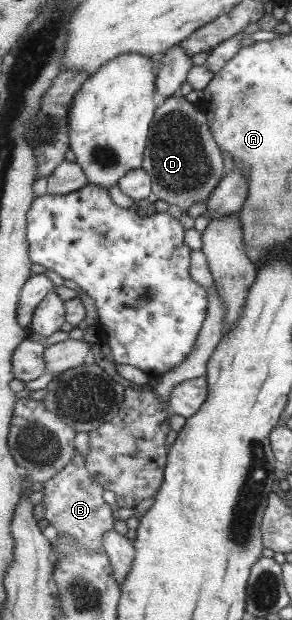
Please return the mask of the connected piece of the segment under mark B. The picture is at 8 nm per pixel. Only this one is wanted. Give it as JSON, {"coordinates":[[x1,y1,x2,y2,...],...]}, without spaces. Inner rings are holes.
{"coordinates":[[76,451,74,459,55,476,43,484,43,514,45,520,57,529,58,536,72,536,86,547,88,552,95,552,103,547,103,537,114,528,113,508,103,500,104,488,86,469,86,459]]}

